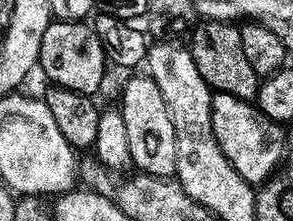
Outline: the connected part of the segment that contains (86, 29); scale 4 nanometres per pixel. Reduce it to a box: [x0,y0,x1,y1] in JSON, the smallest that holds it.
[37,19,105,97]

